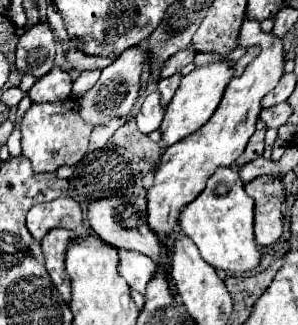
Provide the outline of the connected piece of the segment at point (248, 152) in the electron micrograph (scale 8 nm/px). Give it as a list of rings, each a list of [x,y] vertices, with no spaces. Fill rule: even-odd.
[[[257,121],[257,129],[255,129],[255,133],[253,133],[253,137],[249,139],[249,143],[247,143],[247,149],[243,151],[243,155],[239,157],[239,161],[235,163],[237,167],[243,167],[243,165],[247,165],[247,163],[251,163],[251,161],[255,161],[257,157],[261,157],[263,155],[263,149],[265,149],[265,123],[263,121]]]

